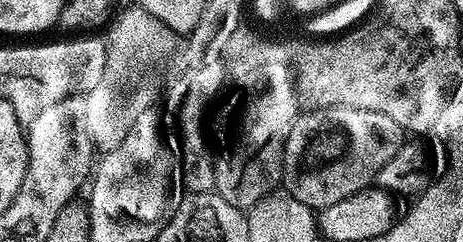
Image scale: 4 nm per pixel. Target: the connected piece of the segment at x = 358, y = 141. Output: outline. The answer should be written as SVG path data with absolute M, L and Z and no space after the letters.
M316 108L300 114L293 122L286 140L282 141L283 156L282 187L286 195L297 198L312 210L322 210L349 198L362 188L372 187L375 176L385 166L389 148L383 145L383 136L375 124L388 123L389 118L383 111L374 112L368 108Z

